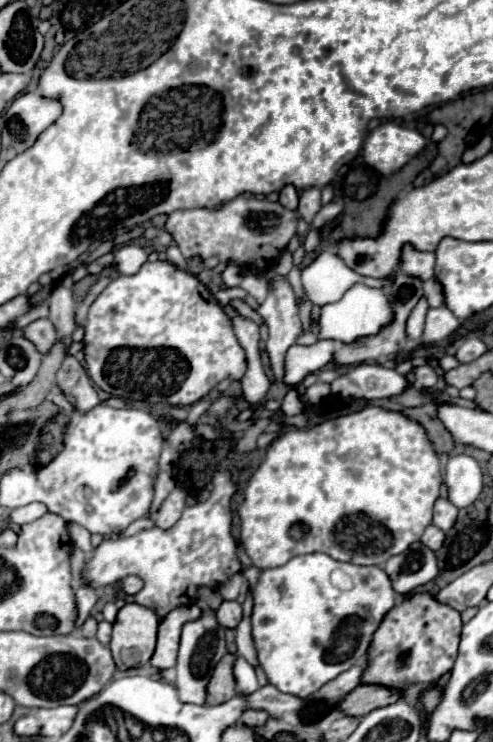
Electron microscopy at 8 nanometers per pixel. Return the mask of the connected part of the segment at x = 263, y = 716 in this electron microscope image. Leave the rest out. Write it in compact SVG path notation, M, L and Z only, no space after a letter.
M245 708L243 714L241 714L241 720L247 724L247 726L259 726L259 724L265 724L269 718L269 714L265 710L255 710L255 708Z

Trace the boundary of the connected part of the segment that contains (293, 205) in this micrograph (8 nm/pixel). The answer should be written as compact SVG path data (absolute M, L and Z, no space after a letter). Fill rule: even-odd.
M285 186L281 192L279 192L279 204L289 208L289 210L297 210L299 206L299 192L295 186Z

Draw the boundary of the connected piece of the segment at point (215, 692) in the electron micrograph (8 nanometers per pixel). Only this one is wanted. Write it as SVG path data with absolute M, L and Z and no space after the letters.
M225 654L221 662L215 666L213 676L209 680L209 702L211 706L223 704L231 700L237 692L237 682L233 676L233 664L235 664L235 654Z

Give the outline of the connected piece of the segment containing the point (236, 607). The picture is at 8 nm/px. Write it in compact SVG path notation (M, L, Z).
M225 600L225 602L219 606L219 610L215 612L215 616L217 616L219 626L223 626L223 628L237 628L237 624L239 624L241 618L243 618L241 604L239 604L239 602L227 602L227 600Z

